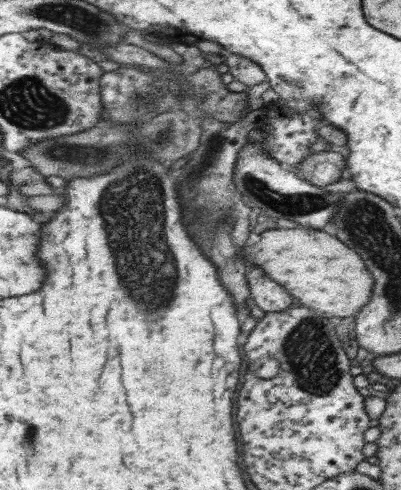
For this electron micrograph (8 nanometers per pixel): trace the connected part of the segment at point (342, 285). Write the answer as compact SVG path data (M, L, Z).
M299 226L266 230L261 240L246 256L258 262L274 280L284 284L304 306L330 314L334 320L354 316L364 304L368 304L374 279L364 260L327 229L316 230Z

